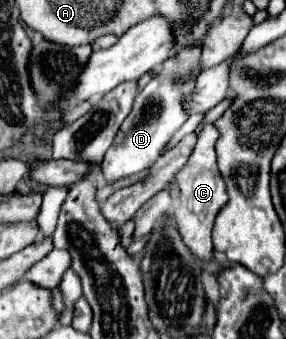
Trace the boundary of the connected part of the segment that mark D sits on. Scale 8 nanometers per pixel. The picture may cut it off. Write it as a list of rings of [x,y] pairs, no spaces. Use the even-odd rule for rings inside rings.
[[[201,45],[193,47],[193,49],[183,49],[175,59],[167,59],[163,63],[161,75],[151,79],[145,85],[145,89],[135,97],[129,117],[123,121],[111,149],[107,149],[107,153],[103,157],[101,177],[105,179],[105,183],[115,183],[115,181],[127,179],[131,175],[137,175],[137,173],[149,169],[159,159],[159,155],[163,153],[163,149],[167,147],[167,143],[171,141],[175,131],[187,121],[187,115],[183,113],[183,107],[181,107],[181,99],[185,95],[189,95],[195,87],[195,81],[179,85],[179,83],[175,83],[175,77],[189,75],[199,65],[199,57],[201,57]]]

